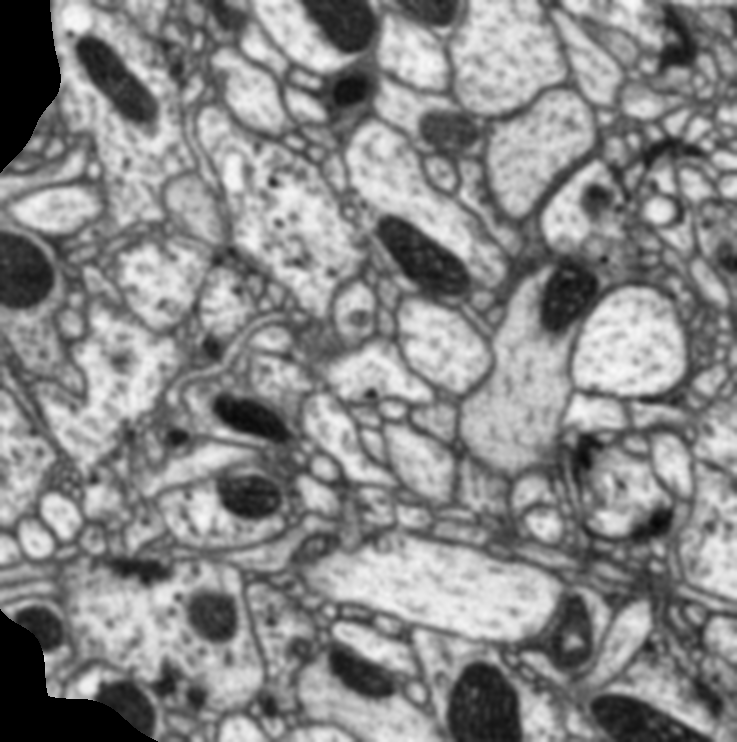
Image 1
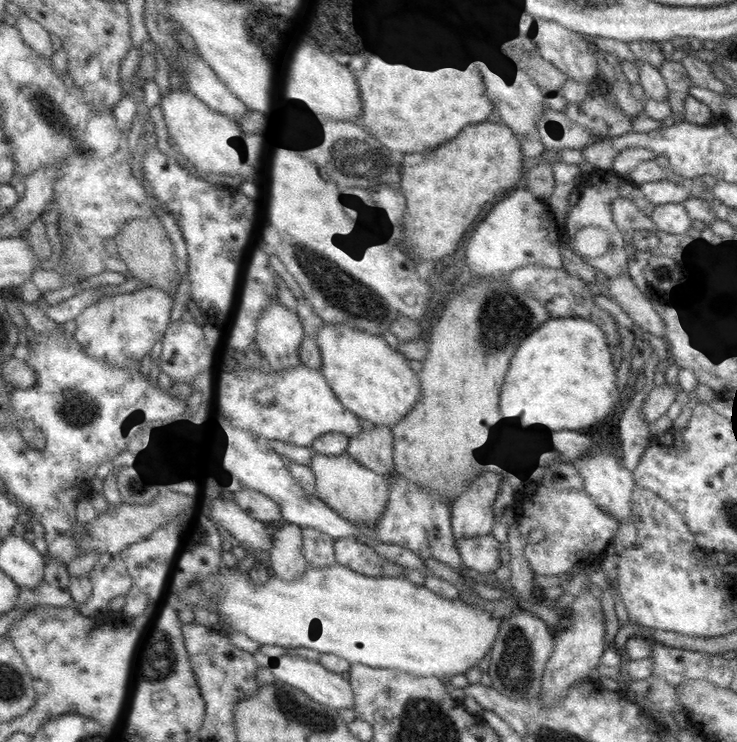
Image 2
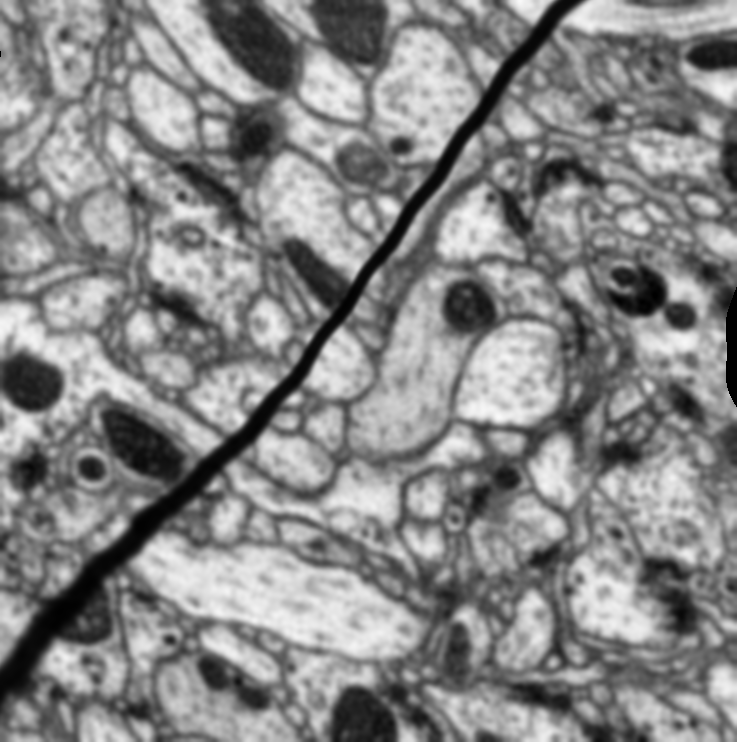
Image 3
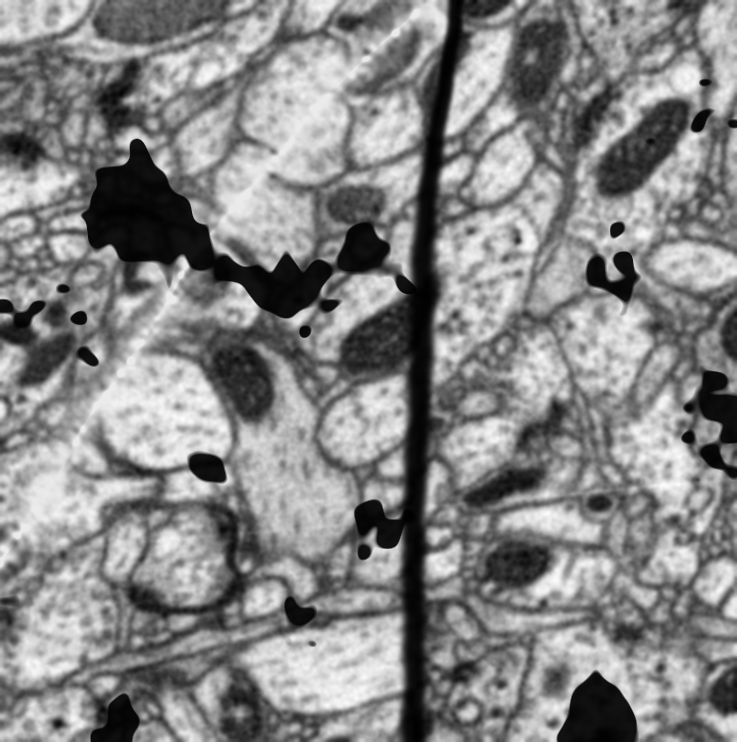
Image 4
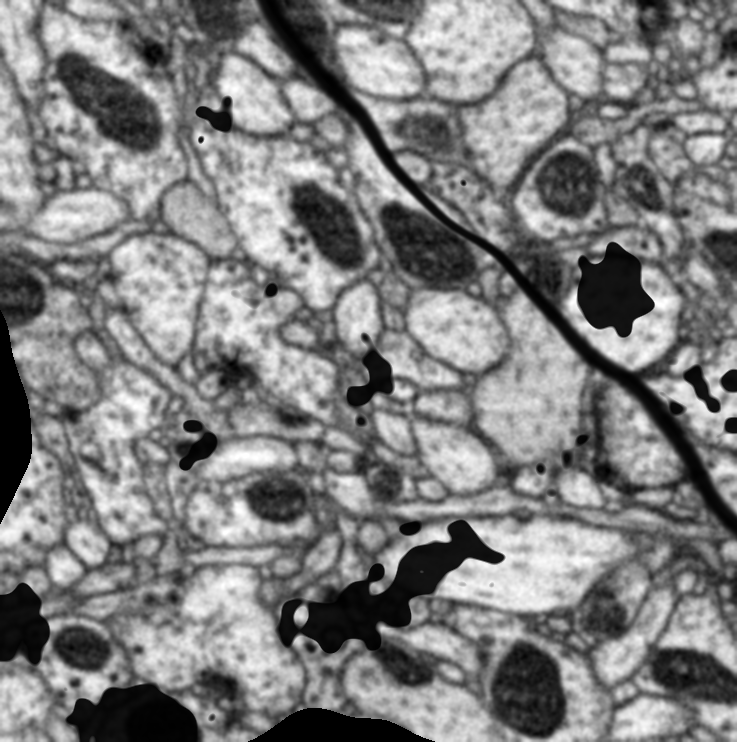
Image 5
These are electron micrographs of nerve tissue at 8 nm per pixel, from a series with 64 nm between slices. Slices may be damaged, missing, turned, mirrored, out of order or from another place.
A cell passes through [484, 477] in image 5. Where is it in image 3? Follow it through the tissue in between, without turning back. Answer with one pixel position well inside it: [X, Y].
[294, 461]

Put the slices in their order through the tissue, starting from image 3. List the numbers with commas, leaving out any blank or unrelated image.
3, 2, 1, 4, 5

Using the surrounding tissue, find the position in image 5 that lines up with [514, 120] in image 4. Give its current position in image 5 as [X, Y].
[234, 46]

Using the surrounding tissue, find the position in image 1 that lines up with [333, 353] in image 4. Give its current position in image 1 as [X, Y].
[479, 283]

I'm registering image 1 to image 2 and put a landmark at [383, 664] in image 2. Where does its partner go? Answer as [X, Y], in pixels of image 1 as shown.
[441, 627]

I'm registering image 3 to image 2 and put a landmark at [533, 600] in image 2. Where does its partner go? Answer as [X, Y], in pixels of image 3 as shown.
[478, 599]

